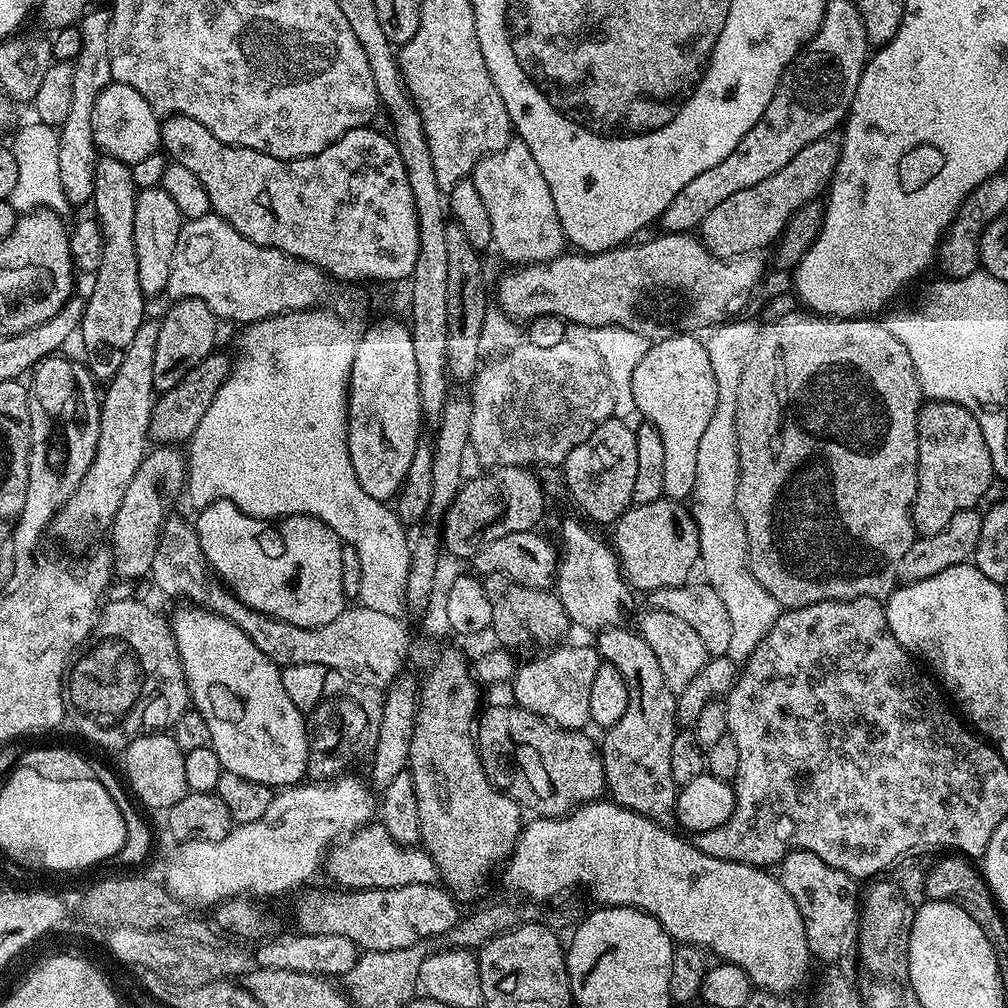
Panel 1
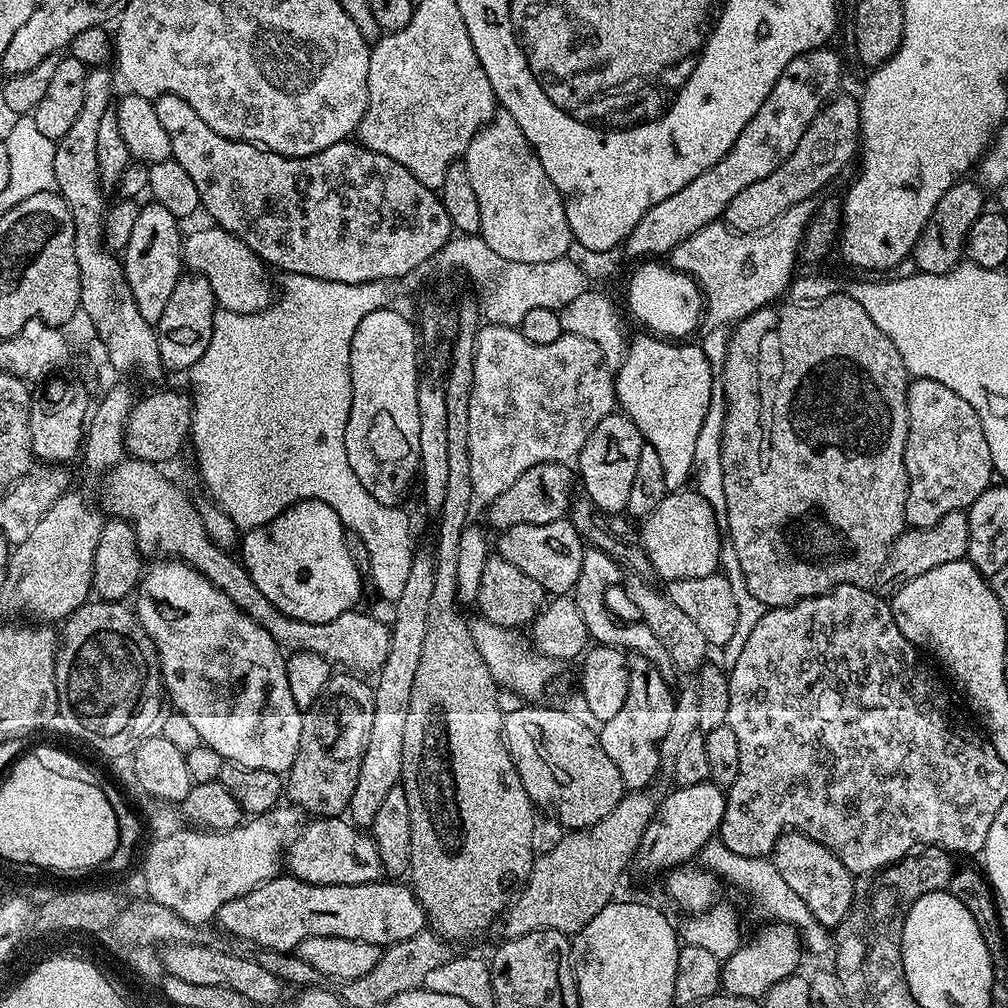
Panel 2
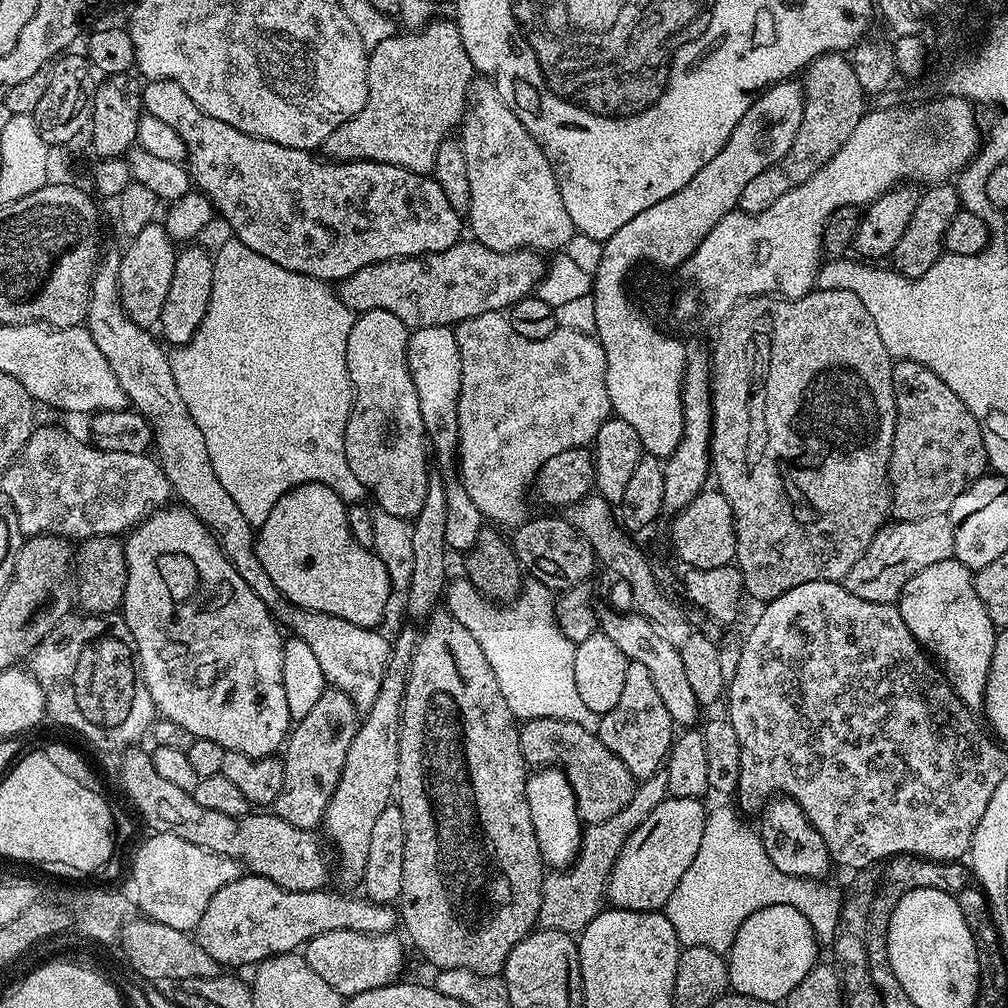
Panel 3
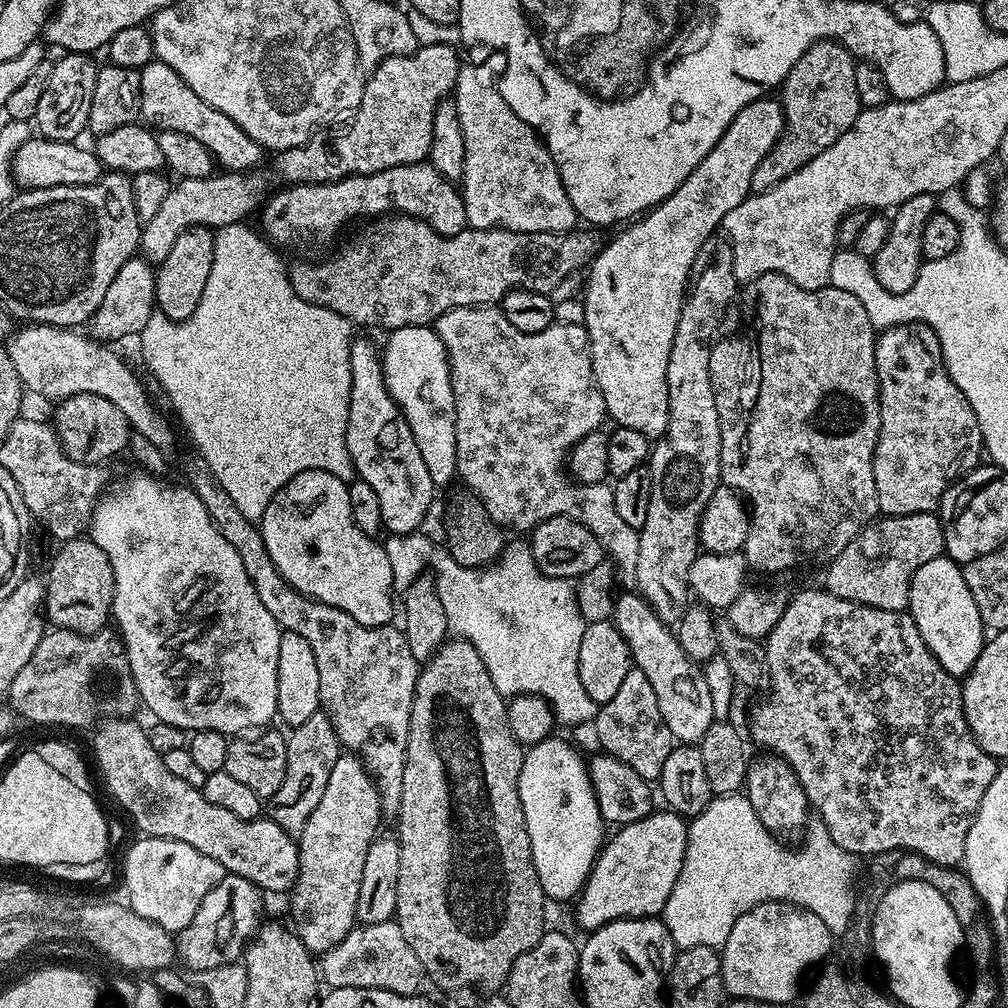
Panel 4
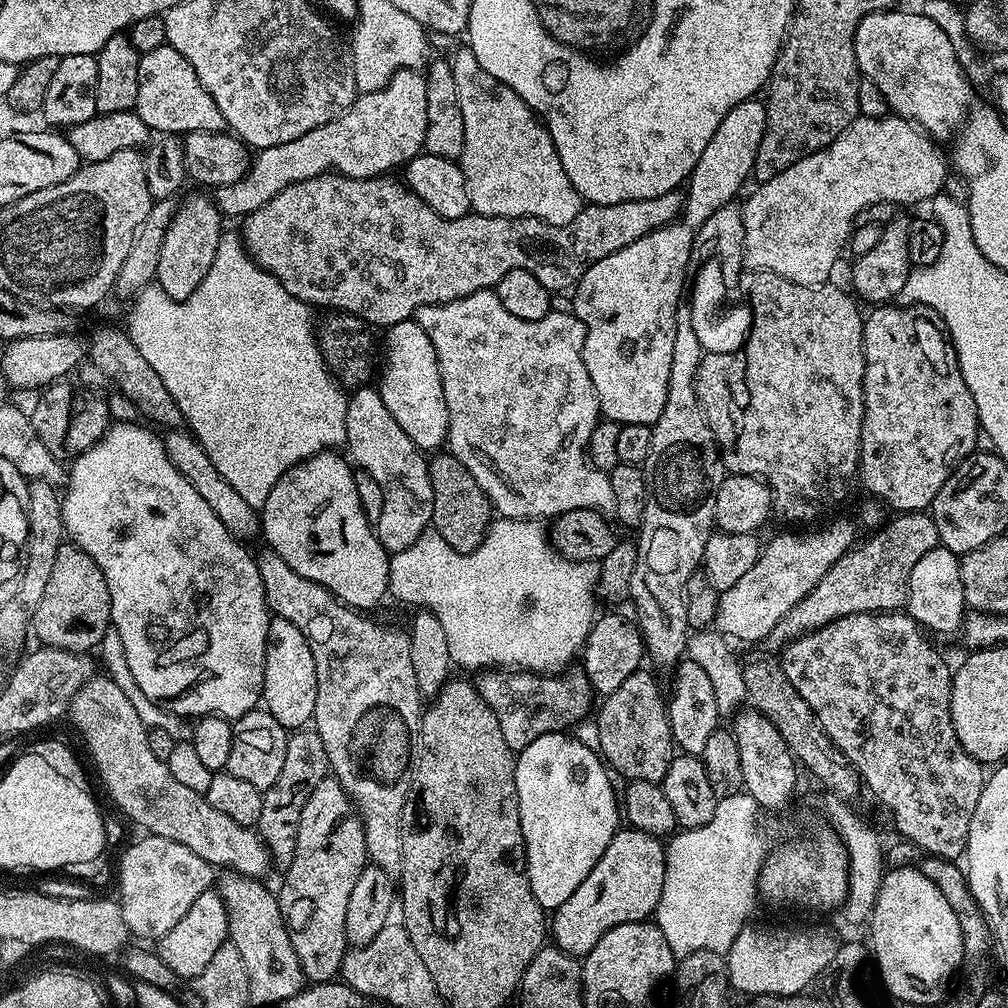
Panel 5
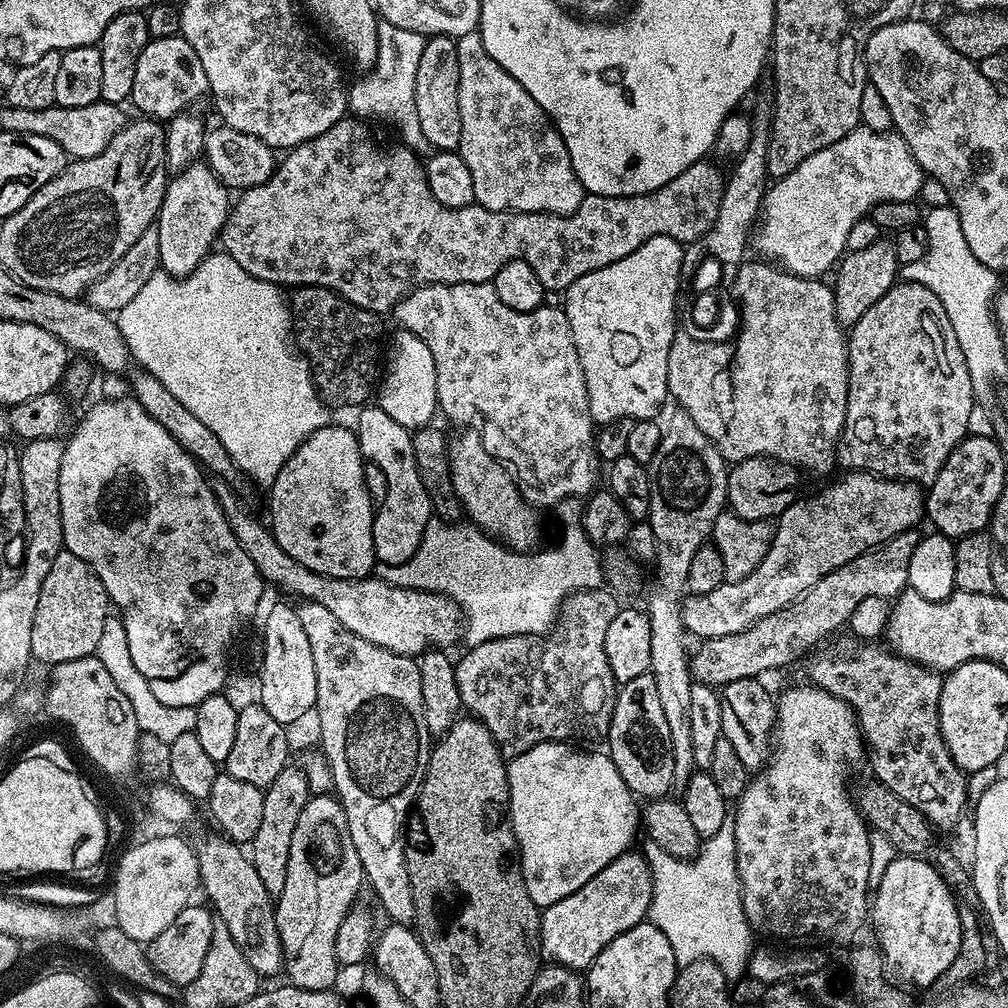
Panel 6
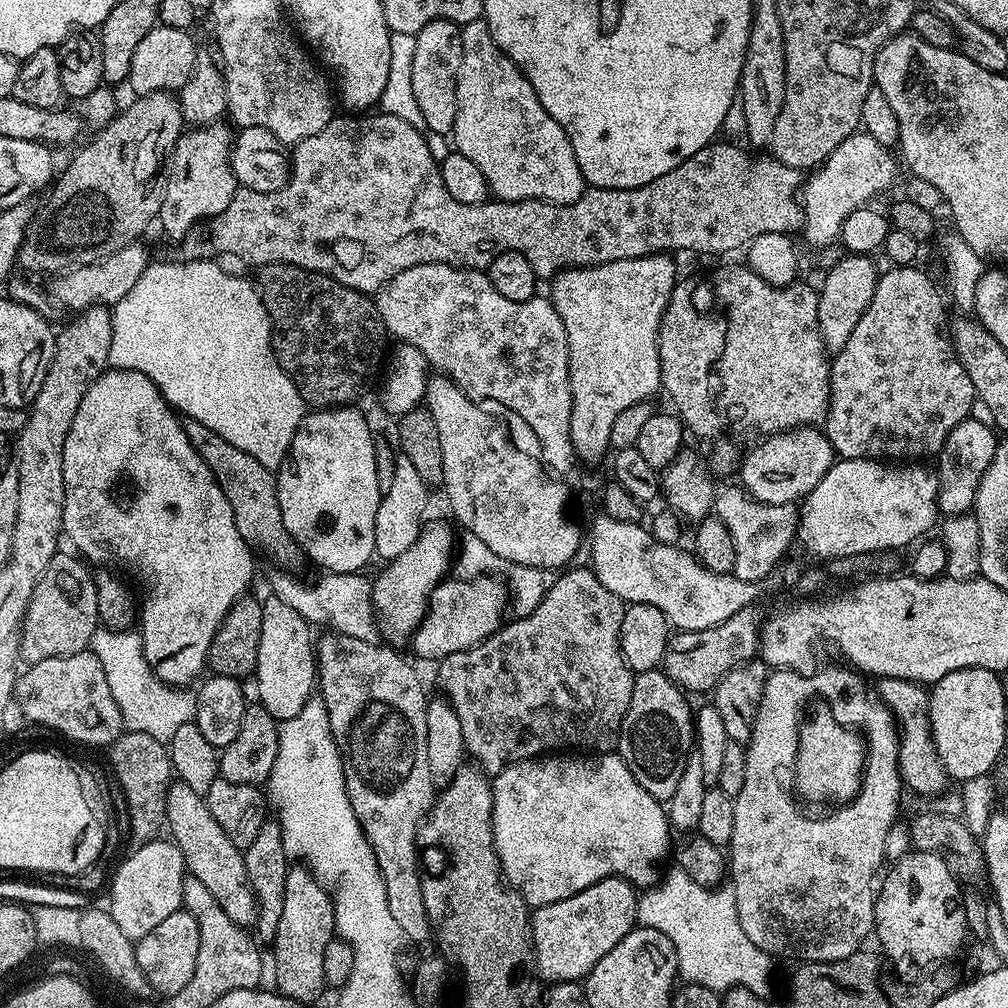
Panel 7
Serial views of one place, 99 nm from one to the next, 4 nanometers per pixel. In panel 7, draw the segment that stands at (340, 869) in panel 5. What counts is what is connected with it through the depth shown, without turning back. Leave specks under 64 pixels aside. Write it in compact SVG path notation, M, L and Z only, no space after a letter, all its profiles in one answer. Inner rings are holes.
M289 867L286 874L286 898L282 898L282 919L278 921L278 934L270 942L270 968L276 971L275 987L280 995L312 1006L326 992L326 946L330 946L335 936L336 907L332 904L331 891L319 884L307 868Z

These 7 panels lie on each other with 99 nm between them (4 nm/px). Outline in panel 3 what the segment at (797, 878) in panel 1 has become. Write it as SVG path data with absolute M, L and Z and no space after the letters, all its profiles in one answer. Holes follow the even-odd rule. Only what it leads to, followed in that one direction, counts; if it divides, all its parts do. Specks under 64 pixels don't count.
M791 798L769 799L759 813L758 819L760 819L758 835L762 846L766 854L770 854L770 862L774 862L774 866L778 866L782 874L809 878L818 878L824 874L828 864L830 865L828 847L822 834L814 830L810 818L802 810L800 803Z

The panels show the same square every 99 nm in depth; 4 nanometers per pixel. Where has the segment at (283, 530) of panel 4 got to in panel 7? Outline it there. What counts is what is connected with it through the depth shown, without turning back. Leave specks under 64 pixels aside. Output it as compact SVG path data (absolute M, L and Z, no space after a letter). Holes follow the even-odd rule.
M333 406L312 410L305 415L300 423L300 429L294 434L292 445L288 448L288 454L276 472L276 489L278 490L278 506L282 510L282 522L294 538L294 542L300 547L301 553L308 556L324 572L358 572L367 569L368 559L373 559L376 547L374 546L374 518L378 518L378 506L382 495L382 476L380 480L380 468L376 465L376 440L372 437L372 428L368 420L359 412L356 406Z

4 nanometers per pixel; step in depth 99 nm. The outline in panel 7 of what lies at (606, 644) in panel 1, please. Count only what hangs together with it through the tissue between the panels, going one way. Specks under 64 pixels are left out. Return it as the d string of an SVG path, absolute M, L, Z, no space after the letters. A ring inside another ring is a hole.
M662 670L635 673L630 706L620 727L618 755L626 762L630 774L638 778L638 786L642 786L642 790L646 790L654 799L661 802L668 801L670 794L674 794L678 778L682 778L684 764L694 748L694 708L693 705L688 705L687 699L689 700L689 697L677 688L676 683Z

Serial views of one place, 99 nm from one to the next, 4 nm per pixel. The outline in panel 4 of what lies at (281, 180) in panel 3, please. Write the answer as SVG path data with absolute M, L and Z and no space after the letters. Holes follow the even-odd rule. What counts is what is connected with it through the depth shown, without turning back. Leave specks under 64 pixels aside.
M153 59L145 68L139 69L140 74L140 115L145 125L153 129L165 132L166 130L178 130L182 134L190 134L190 138L198 138L202 146L206 146L214 157L215 163L221 169L230 172L246 172L257 167L256 164L263 156L266 156L265 149L260 147L258 142L251 140L246 133L222 110L214 110L170 66L162 61ZM427 162L394 166L374 174L347 176L329 184L294 184L281 189L267 197L258 223L259 231L281 249L324 248L355 216L413 216L426 221L443 236L457 236L468 227L461 189Z

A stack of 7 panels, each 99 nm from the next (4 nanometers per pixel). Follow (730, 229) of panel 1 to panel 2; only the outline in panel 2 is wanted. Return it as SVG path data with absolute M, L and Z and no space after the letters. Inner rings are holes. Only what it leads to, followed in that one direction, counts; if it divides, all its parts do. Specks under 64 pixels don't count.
M837 95L828 101L820 113L806 126L806 134L795 150L766 178L758 178L746 190L741 190L724 211L723 219L729 228L737 232L753 232L762 226L770 226L790 206L811 201L815 192L820 192L848 163L853 163L860 139L860 102L854 95Z

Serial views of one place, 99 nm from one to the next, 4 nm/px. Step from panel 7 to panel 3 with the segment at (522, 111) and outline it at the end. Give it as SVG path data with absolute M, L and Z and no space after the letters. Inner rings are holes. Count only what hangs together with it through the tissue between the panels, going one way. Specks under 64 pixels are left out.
M473 79L468 88L468 107L458 128L458 139L464 146L470 177L466 224L472 227L471 239L499 252L530 248L555 253L567 249L564 247L577 235L577 230L562 202L554 170L538 142L518 122L514 110L506 106L491 79Z

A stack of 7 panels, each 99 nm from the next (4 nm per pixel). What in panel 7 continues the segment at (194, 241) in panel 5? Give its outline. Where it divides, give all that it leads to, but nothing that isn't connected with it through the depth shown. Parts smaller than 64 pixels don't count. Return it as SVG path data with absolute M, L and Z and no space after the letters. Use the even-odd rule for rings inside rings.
M205 124L185 131L166 161L166 175L162 180L164 197L158 224L164 227L166 235L173 236L173 241L183 240L197 226L222 214L222 210L226 210L234 198L238 187L236 176L232 173L234 132L225 124Z

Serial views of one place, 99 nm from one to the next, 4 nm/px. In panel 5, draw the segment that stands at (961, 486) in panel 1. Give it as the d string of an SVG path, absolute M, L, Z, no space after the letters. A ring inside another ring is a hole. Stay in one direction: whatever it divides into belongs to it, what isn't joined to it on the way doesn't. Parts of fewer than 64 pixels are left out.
M889 302L883 306L876 306L871 309L872 313L864 316L864 417L862 418L862 436L860 438L860 467L858 469L859 483L864 483L868 492L873 492L877 501L889 504L896 508L897 513L923 512L931 509L938 490L950 478L950 474L959 464L966 459L971 452L977 451L976 439L981 439L982 429L978 410L974 406L974 397L966 387L966 378L962 378L956 351L952 345L952 339L948 337L948 328L944 319L932 308L925 304L902 304Z

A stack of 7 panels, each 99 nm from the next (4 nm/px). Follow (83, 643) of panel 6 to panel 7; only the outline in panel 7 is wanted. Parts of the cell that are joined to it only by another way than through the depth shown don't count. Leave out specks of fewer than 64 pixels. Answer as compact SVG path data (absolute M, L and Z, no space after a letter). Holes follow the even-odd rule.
M57 551L56 556L50 558L50 566L34 586L30 606L24 615L20 654L29 665L46 658L62 658L85 651L93 643L100 624L98 590L93 573L88 573L89 565L79 555L64 551Z

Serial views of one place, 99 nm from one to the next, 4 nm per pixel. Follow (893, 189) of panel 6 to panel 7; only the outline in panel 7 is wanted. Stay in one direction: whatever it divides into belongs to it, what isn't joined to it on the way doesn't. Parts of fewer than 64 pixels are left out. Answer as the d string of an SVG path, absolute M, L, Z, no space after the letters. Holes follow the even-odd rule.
M857 130L848 136L834 154L830 154L819 168L811 173L812 176L802 184L802 233L808 244L813 244L817 250L823 250L833 243L840 235L842 222L856 208L863 208L875 198L879 192L884 192L896 180L896 160L893 149L882 146L870 138L870 134L863 130Z

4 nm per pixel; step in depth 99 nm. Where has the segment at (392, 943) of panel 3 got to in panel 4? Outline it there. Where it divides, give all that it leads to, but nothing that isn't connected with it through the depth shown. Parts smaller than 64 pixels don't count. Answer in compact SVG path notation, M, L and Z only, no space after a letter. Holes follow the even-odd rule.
M393 919L353 928L342 942L321 955L320 976L331 988L382 989L407 996L415 995L424 982L418 956L410 949L401 927Z

